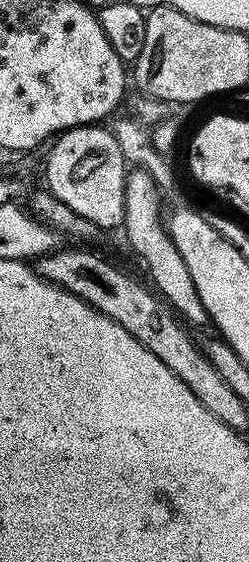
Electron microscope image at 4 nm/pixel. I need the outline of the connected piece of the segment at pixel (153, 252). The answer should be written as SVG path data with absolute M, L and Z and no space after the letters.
M144 171L128 172L125 187L125 219L122 228L127 229L128 243L135 248L136 255L143 260L155 292L188 326L203 324L206 326L209 318L205 311L205 303L201 303L201 295L197 295L193 275L189 275L189 267L185 267L185 259L181 259L181 251L177 251L171 234L165 228L165 213L159 210L159 197L161 197L161 190L155 185L150 174Z

